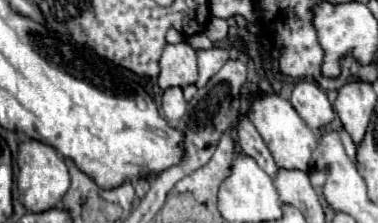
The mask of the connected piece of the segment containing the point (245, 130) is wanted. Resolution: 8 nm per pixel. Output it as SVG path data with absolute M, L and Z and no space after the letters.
M240 117L240 125L238 125L238 143L244 155L252 157L260 169L264 169L272 179L278 173L278 165L274 163L274 157L268 149L268 145L264 143L264 139L260 137L260 133L256 131L256 127L246 119Z

